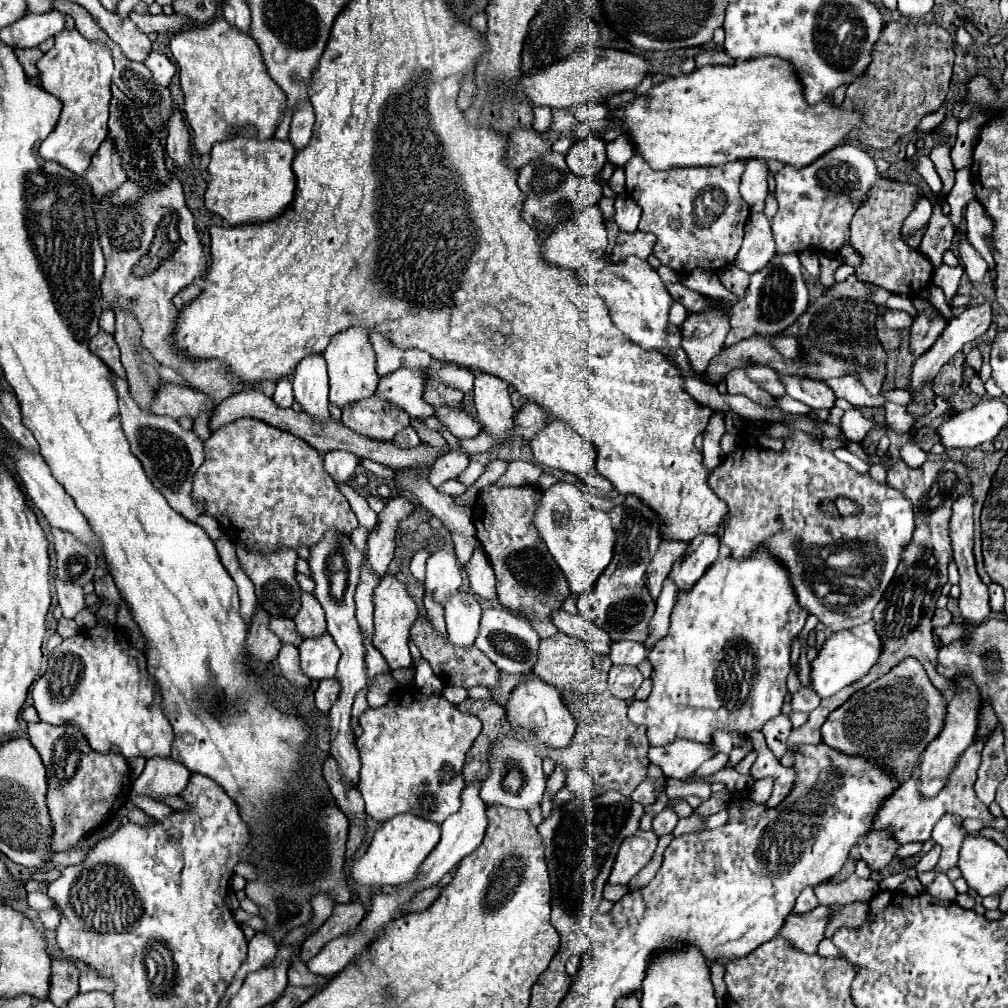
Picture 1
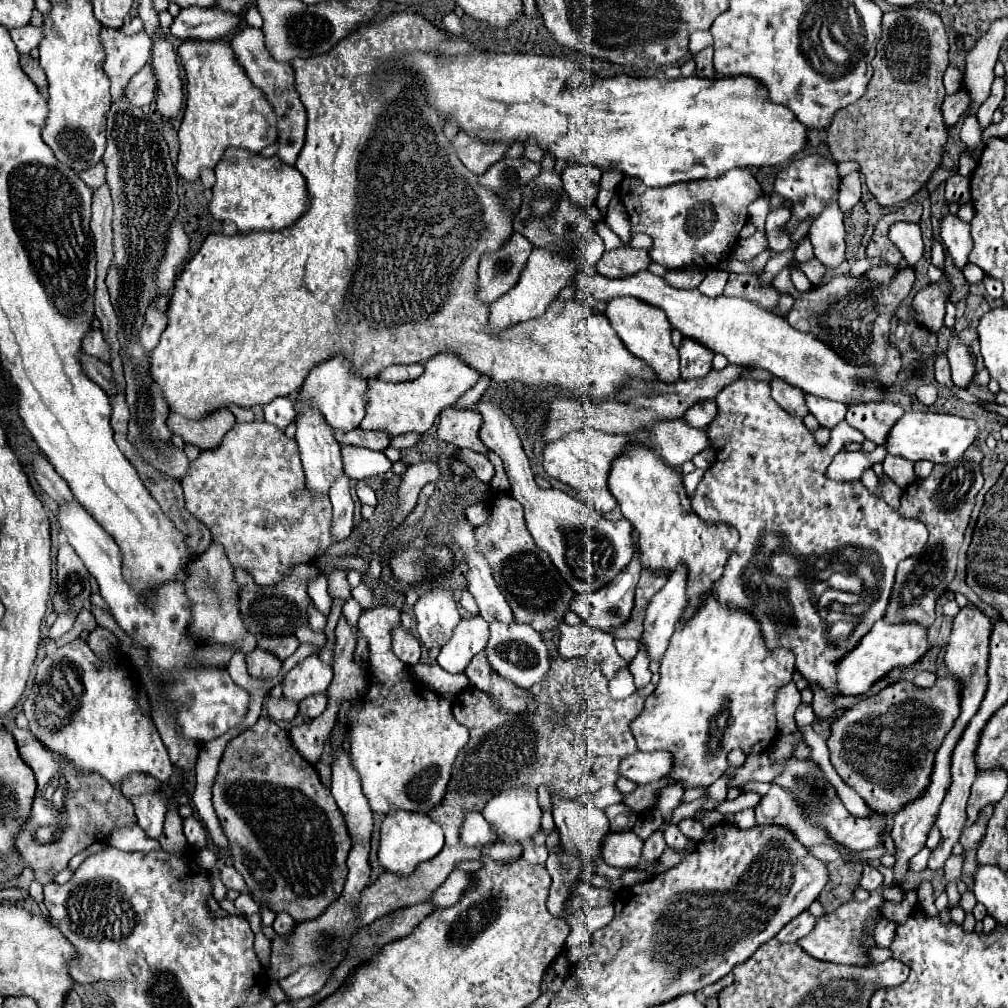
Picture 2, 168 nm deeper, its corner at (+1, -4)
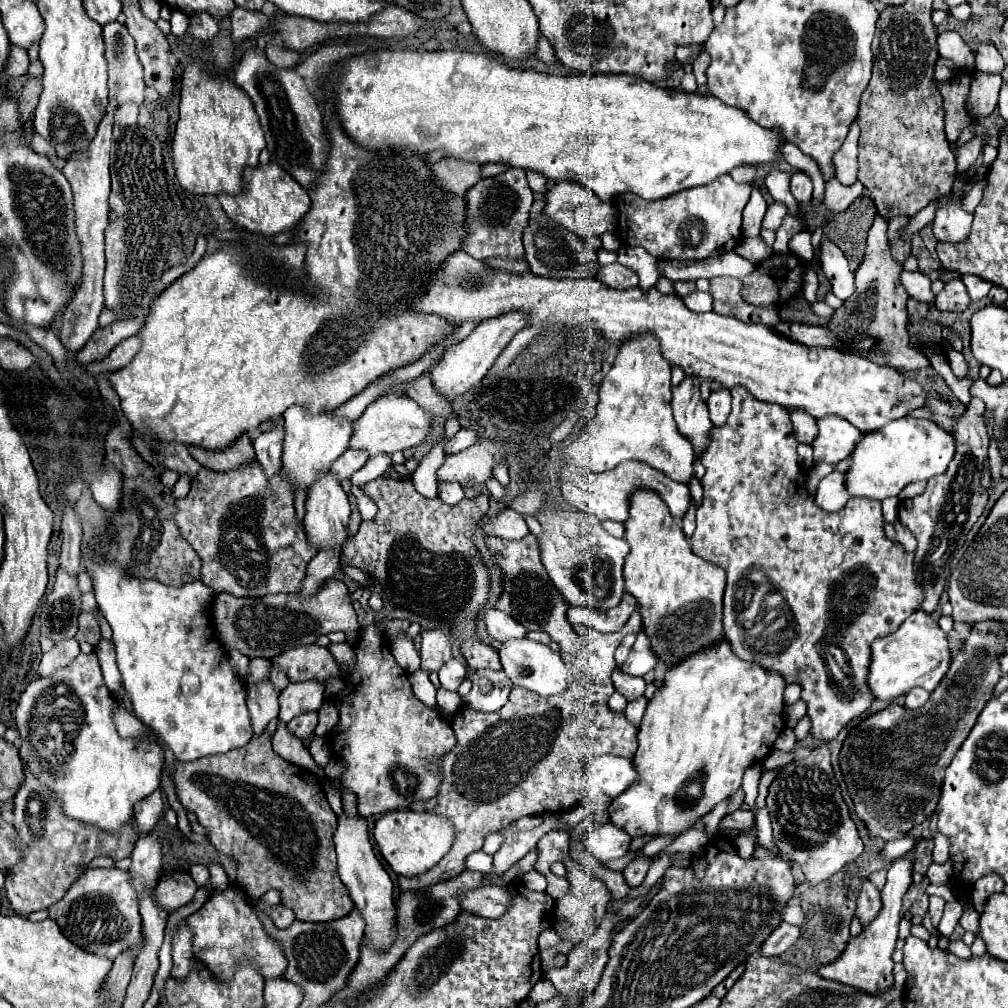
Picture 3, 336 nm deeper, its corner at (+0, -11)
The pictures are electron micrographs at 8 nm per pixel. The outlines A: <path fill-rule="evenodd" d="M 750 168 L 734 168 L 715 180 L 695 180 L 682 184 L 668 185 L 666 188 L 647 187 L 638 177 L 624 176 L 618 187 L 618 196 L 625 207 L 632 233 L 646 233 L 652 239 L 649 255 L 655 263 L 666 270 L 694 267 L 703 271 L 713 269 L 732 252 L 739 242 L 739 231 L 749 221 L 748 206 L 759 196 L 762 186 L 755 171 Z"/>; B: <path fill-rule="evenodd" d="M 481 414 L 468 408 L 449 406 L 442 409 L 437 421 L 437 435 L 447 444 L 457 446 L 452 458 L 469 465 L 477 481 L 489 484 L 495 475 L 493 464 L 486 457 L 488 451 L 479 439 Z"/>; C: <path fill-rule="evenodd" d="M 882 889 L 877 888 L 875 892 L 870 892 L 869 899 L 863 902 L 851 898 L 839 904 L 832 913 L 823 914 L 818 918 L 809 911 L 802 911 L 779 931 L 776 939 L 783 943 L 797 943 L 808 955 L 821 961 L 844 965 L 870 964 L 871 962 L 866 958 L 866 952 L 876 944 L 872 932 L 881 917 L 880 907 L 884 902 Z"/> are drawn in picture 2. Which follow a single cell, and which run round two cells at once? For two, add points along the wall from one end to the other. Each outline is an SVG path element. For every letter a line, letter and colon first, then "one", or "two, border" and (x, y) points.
A: one
B: two, border (458, 449), (470, 448), (484, 454)
C: two, border (816, 918), (812, 928), (801, 936), (797, 942)

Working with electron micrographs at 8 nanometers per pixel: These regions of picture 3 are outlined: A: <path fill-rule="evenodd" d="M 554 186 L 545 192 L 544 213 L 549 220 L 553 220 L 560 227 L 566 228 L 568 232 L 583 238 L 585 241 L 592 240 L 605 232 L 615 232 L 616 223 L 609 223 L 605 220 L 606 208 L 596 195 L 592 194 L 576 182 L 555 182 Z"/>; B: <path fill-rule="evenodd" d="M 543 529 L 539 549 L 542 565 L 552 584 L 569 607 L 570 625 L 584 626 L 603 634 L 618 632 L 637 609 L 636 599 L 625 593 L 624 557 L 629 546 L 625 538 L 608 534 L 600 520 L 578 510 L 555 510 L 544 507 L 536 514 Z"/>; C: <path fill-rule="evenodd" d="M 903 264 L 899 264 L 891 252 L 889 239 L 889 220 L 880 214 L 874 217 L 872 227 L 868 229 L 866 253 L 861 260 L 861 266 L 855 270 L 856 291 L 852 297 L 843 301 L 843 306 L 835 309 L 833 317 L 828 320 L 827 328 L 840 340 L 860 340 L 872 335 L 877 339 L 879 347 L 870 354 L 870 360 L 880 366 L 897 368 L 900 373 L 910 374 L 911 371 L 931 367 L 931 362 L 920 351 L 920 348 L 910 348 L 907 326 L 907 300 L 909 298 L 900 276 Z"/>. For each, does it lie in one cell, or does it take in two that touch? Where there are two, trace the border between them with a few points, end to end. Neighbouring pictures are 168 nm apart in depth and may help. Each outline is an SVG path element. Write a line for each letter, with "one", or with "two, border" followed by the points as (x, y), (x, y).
A: one
B: two, border (624, 592), (620, 601), (612, 608), (569, 607)
C: one

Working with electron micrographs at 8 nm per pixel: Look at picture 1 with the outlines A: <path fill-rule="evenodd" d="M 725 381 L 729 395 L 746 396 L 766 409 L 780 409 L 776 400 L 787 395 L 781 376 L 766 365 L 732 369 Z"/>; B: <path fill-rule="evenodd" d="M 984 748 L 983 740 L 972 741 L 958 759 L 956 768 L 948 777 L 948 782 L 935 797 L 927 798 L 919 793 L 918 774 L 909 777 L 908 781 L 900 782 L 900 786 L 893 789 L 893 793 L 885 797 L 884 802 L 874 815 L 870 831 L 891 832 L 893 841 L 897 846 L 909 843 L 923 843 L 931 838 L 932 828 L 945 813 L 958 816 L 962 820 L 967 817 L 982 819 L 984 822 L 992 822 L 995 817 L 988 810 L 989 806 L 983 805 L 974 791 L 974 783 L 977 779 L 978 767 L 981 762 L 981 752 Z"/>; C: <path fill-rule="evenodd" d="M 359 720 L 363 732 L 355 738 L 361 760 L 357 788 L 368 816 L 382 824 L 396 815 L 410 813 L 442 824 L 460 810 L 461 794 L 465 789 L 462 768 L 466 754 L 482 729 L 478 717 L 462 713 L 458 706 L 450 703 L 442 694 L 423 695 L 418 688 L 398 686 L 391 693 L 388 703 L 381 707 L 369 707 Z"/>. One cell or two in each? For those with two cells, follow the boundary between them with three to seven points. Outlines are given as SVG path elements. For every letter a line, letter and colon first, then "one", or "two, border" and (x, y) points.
A: two, border (742, 369), (760, 386), (777, 398)
B: one
C: one

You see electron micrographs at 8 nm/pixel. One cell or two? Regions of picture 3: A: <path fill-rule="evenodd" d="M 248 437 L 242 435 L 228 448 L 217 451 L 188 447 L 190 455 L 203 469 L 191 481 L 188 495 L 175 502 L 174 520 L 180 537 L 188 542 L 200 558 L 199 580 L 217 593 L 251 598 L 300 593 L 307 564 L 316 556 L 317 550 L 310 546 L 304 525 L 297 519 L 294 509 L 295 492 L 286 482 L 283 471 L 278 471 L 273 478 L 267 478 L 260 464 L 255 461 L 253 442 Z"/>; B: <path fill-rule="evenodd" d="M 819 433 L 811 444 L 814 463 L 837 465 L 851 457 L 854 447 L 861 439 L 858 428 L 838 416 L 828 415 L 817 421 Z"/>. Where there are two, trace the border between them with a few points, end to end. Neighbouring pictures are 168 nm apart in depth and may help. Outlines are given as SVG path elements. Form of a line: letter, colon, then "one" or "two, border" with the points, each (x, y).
A: two, border (254, 461), (230, 471), (213, 471), (205, 467), (203, 468)
B: one

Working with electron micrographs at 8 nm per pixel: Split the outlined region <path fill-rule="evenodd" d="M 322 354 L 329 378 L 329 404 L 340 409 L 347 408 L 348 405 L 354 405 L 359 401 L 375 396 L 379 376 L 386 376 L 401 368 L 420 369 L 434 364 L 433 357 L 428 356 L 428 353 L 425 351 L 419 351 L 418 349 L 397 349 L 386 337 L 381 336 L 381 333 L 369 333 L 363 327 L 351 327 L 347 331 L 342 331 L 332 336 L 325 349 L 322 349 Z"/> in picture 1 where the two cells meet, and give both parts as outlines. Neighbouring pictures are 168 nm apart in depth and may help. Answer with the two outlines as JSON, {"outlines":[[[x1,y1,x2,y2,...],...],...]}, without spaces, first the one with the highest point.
{"outlines":[[[351,327,342,331,330,338,328,345,322,349,322,354,329,378,329,404,342,409,375,396,379,375,369,341,369,331,363,327]],[[369,333,369,341,375,356,376,371,379,376,386,376,394,371,426,368,434,364,433,357,418,349,397,349,381,333]]]}

